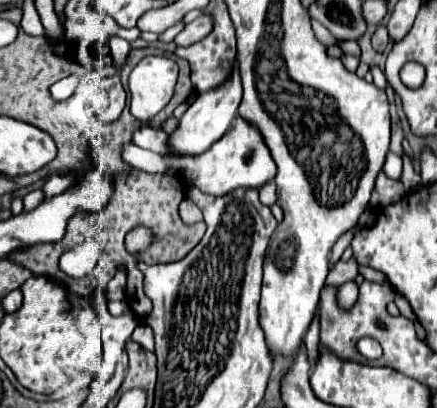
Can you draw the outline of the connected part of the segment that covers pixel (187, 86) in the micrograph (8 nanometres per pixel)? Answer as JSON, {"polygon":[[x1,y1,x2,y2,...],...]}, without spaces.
{"polygon":[[176,58,178,66,180,66,180,76,178,76,178,82,176,82,176,90,174,90,174,96,172,100,168,102,166,106,166,118,172,116,174,108,188,96,188,92,192,92,192,84,190,84,190,68,188,68,188,62,182,60,182,58]]}

